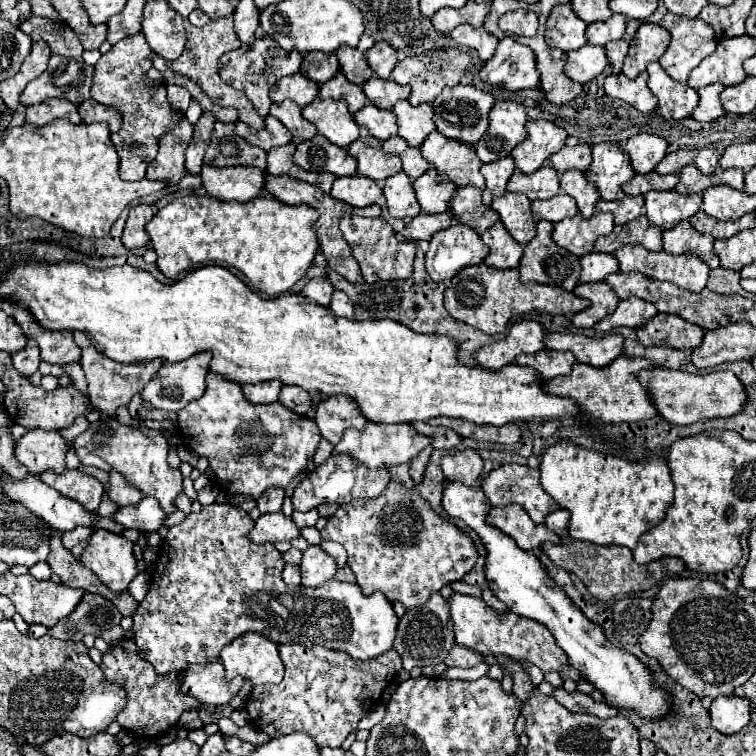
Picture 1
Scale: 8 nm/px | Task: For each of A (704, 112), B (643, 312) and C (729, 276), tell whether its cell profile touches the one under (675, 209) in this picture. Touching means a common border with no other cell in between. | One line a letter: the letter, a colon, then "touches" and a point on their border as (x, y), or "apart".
A: apart
B: apart
C: apart

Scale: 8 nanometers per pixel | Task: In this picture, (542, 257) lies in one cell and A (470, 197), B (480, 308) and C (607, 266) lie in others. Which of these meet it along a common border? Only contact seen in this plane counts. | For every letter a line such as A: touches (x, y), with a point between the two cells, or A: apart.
A: apart
B: touches (542, 283)
C: touches (580, 268)

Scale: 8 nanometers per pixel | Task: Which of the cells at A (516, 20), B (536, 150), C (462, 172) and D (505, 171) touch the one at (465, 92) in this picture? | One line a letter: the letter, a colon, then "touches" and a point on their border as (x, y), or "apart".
A: apart
B: apart
C: touches (453, 138)
D: apart

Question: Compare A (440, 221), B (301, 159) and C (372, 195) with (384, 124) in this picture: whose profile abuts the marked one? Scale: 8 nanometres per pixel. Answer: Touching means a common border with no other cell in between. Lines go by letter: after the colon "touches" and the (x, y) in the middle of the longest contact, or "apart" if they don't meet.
A: apart
B: apart
C: apart

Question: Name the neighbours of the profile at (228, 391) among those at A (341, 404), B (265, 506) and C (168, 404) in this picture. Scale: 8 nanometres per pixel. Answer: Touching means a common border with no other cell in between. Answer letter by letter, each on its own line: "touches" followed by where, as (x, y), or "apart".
A: touches (317, 426)
B: touches (267, 489)
C: touches (197, 398)

